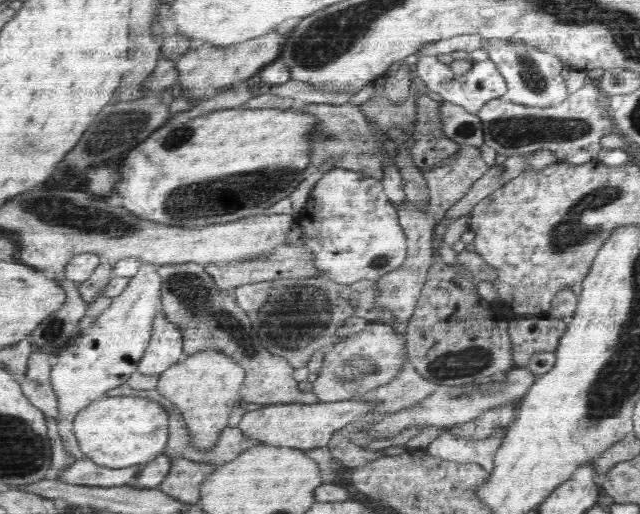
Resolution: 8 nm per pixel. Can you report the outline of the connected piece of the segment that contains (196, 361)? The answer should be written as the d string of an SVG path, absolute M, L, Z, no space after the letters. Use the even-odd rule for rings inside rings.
M203 350L185 356L159 375L157 392L170 400L181 412L191 446L213 451L221 430L227 427L227 419L239 399L239 389L246 377L246 370L237 364L233 358L219 350Z

